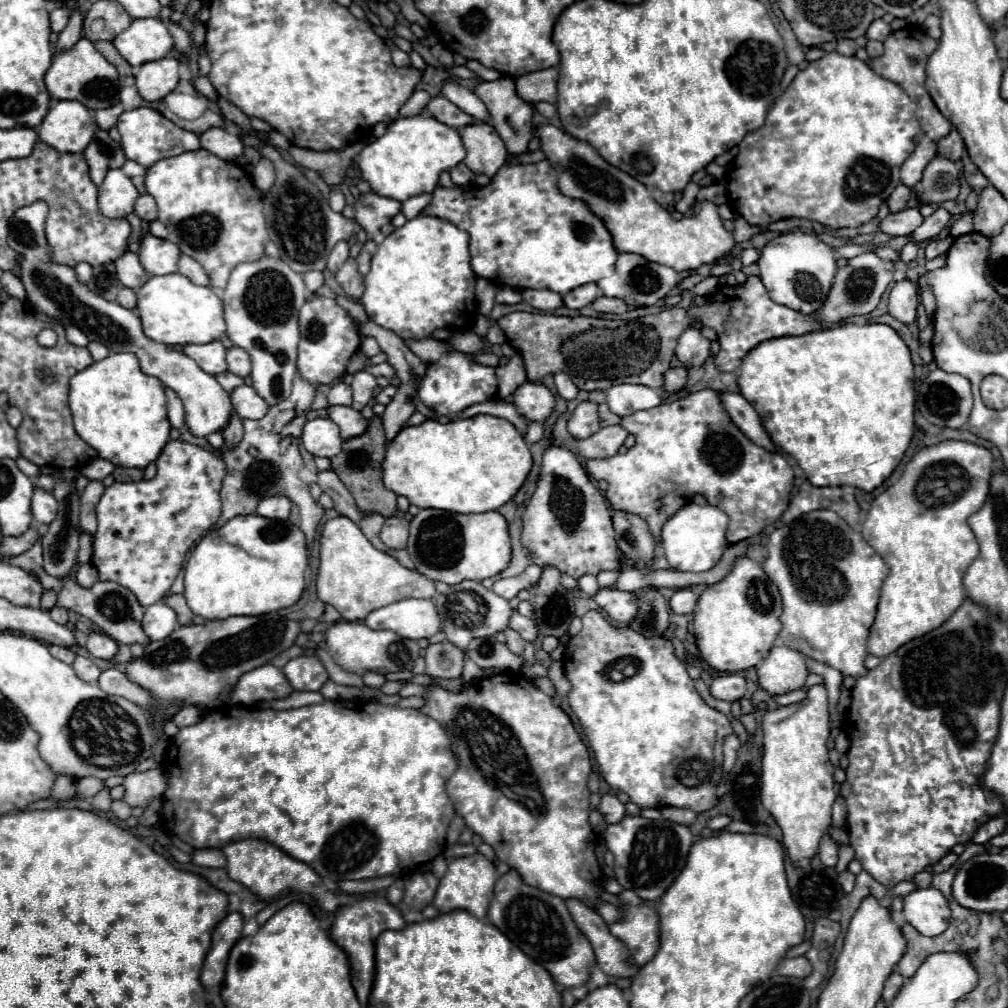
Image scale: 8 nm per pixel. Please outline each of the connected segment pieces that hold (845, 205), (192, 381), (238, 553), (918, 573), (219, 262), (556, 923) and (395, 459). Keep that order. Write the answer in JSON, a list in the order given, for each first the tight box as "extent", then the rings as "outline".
[{"extent":[729,52,921,230],"outline":[[[827,52],[823,58],[815,60],[815,62],[809,62],[805,70],[801,70],[793,82],[789,84],[789,88],[775,100],[775,104],[771,106],[769,114],[767,114],[767,122],[765,126],[761,126],[759,130],[747,134],[743,138],[743,142],[739,144],[739,154],[733,162],[733,170],[729,174],[729,204],[731,208],[741,216],[745,218],[745,222],[749,222],[751,226],[757,226],[761,230],[765,230],[771,222],[777,222],[777,220],[785,220],[785,218],[805,218],[805,220],[811,220],[811,222],[819,222],[823,226],[833,226],[833,228],[843,228],[843,226],[861,226],[869,220],[873,220],[879,212],[879,206],[889,198],[889,194],[893,192],[893,188],[897,184],[901,184],[899,180],[899,168],[903,164],[903,160],[907,160],[907,156],[915,150],[917,142],[919,142],[919,136],[921,136],[921,128],[919,128],[919,122],[915,118],[915,102],[903,92],[903,88],[899,88],[895,82],[889,82],[885,78],[881,78],[879,74],[875,74],[867,62],[855,58],[855,56],[843,56],[839,52]]]},{"extent":[7,200,231,436],"outline":[[[41,200],[19,208],[11,222],[9,222],[9,236],[7,244],[13,248],[19,256],[23,256],[17,262],[17,268],[21,270],[19,280],[25,286],[27,302],[41,314],[47,314],[55,318],[63,326],[77,326],[89,340],[97,340],[109,348],[109,352],[131,352],[139,358],[141,370],[145,374],[151,374],[159,378],[165,386],[175,390],[185,406],[185,424],[195,436],[207,436],[211,432],[217,432],[225,428],[231,416],[231,400],[229,394],[219,386],[215,376],[203,372],[195,360],[185,356],[179,350],[173,350],[171,346],[157,344],[151,338],[147,338],[141,330],[141,320],[133,310],[123,308],[117,302],[109,302],[97,292],[93,292],[87,284],[77,280],[75,268],[63,266],[51,260],[51,250],[45,238],[45,218],[47,218],[47,204]]]},{"extent":[183,514,309,620],"outline":[[[257,514],[235,516],[235,520],[229,520],[223,528],[207,532],[207,536],[191,552],[191,556],[187,560],[187,566],[185,566],[185,592],[183,592],[183,596],[185,596],[191,612],[195,612],[197,616],[203,616],[207,620],[225,620],[229,616],[261,616],[261,614],[269,614],[269,612],[277,612],[281,608],[293,606],[299,600],[299,596],[305,590],[305,570],[307,570],[307,566],[309,566],[309,552],[305,548],[305,536],[299,528],[289,526],[287,522],[279,524],[277,520],[263,520],[263,516],[257,516]]]},{"extent":[861,440,993,658],"outline":[[[959,440],[939,442],[919,450],[907,462],[903,476],[873,500],[861,534],[889,566],[889,576],[883,582],[877,616],[869,630],[869,654],[885,658],[909,640],[925,636],[927,632],[939,628],[939,624],[943,624],[943,620],[947,620],[951,612],[955,612],[955,608],[959,608],[959,604],[965,600],[963,576],[971,560],[975,560],[979,554],[979,544],[975,536],[971,536],[971,528],[967,528],[967,516],[977,512],[987,498],[991,462],[993,458],[987,448]]]},{"extent":[145,150,269,290],"outline":[[[207,150],[183,152],[179,156],[155,162],[145,174],[145,186],[157,202],[159,220],[167,226],[169,240],[175,242],[183,254],[203,264],[215,290],[223,290],[227,286],[229,274],[237,264],[259,260],[265,256],[265,242],[269,240],[263,216],[265,192],[259,190],[251,182],[251,178],[247,178],[247,172],[235,162],[221,160]]]},{"extent":[487,870,595,988],"outline":[[[509,870],[495,884],[495,898],[487,912],[487,920],[537,964],[543,964],[557,984],[565,988],[587,984],[595,964],[595,954],[589,940],[575,926],[565,900],[527,886],[515,870]]]},{"extent":[383,414,531,514],"outline":[[[479,414],[447,424],[425,420],[419,426],[403,428],[387,446],[383,482],[413,506],[471,514],[507,504],[523,486],[531,466],[529,446],[513,424],[505,418]]]}]

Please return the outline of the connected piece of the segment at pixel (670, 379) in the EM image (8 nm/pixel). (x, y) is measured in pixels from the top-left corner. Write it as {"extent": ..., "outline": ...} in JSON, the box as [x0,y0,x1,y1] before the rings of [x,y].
{"extent":[665,366,687,392],"outline":[[[679,366],[679,368],[669,368],[667,376],[665,376],[665,390],[677,392],[687,384],[687,368]]]}

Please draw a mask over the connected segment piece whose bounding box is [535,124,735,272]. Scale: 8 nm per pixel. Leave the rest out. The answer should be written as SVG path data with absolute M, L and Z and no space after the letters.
M553 124L537 128L535 136L541 140L545 158L559 170L559 190L565 196L587 202L591 212L595 212L595 216L607 224L619 252L641 254L649 262L665 264L677 272L683 272L695 270L703 264L715 264L715 260L725 258L733 250L733 234L725 230L713 202L703 202L703 208L693 218L675 220L653 200L651 192L641 182L611 166L589 144L575 140Z

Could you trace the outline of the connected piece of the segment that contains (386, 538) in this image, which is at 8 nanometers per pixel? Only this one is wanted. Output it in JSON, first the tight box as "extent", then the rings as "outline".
{"extent":[381,516,409,548],"outline":[[[389,516],[385,518],[385,524],[381,528],[381,540],[389,548],[407,548],[407,538],[409,538],[409,520],[407,518],[397,518]]]}

